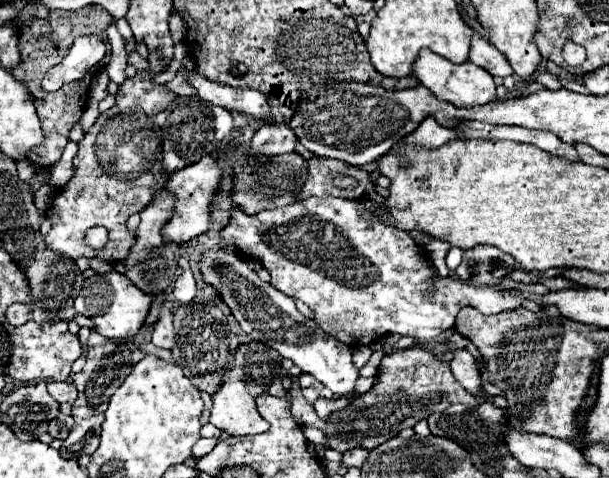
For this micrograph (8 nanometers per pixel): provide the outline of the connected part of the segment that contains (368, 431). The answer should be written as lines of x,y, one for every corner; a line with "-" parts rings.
412,347
386,355
378,369
376,387
372,387
354,403
346,405
342,411
332,413
326,419
322,431
328,437
328,445
340,453
354,447
374,449
384,441
392,439
398,431
414,427
430,413
444,411
452,403
476,405
480,403
480,399
458,385
448,363
440,361
434,353
426,349

